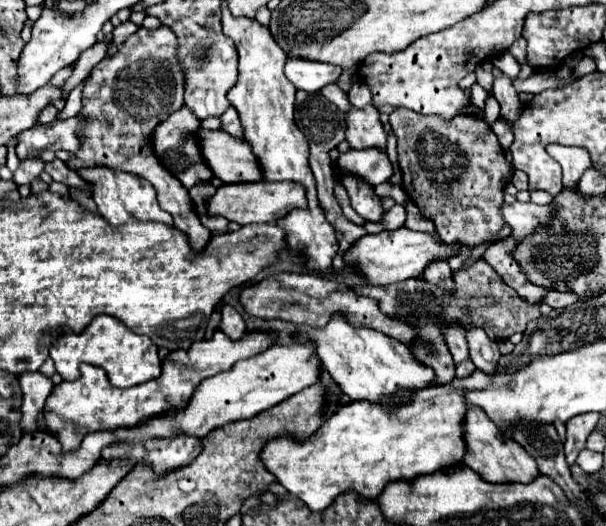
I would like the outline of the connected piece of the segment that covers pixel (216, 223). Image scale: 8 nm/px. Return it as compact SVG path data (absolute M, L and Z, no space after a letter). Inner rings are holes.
M199 214L201 222L205 228L209 228L211 232L225 232L229 226L227 218L207 218L207 214Z

